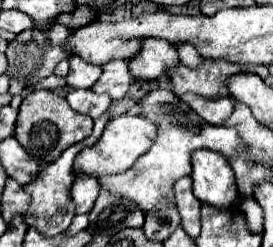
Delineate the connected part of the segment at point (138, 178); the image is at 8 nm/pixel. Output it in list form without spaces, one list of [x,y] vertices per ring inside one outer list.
[[[153,89],[141,99],[141,117],[149,119],[157,127],[155,143],[147,153],[143,153],[129,171],[119,175],[107,175],[99,179],[101,187],[107,187],[109,191],[117,191],[119,195],[127,195],[133,203],[139,203],[139,207],[147,213],[159,199],[173,199],[173,183],[189,175],[191,171],[191,153],[205,147],[217,153],[223,153],[225,157],[231,157],[235,153],[241,153],[245,147],[233,127],[221,127],[221,125],[209,125],[205,123],[187,103],[183,103],[177,95],[165,89]]]

